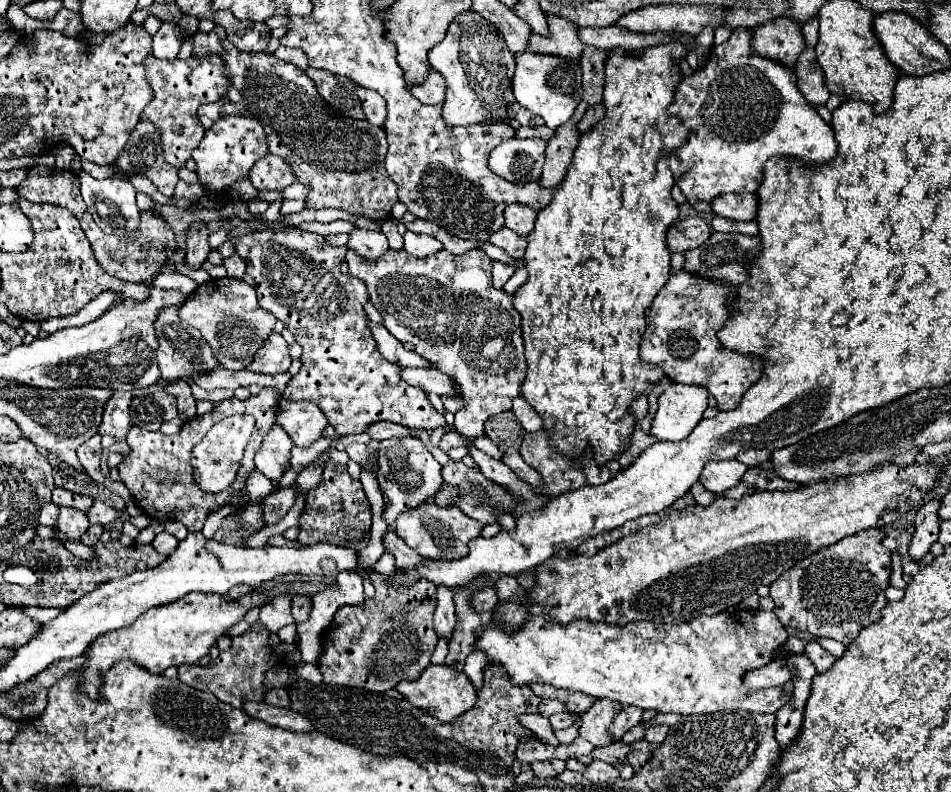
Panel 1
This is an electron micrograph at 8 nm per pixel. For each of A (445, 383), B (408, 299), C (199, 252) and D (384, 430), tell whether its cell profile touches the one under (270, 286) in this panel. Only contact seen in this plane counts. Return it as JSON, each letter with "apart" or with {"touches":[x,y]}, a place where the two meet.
{"A":{"touches":[411,384]},"B":{"touches":[363,282]},"C":"apart","D":{"touches":[391,422]}}

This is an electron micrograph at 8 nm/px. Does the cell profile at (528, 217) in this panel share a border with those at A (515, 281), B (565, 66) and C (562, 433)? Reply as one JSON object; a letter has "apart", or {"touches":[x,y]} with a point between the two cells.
{"A":"apart","B":"apart","C":{"touches":[534,223]}}

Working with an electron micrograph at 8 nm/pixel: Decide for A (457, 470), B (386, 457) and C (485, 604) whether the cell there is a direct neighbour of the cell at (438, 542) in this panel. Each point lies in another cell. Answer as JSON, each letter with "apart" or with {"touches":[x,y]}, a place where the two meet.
{"A":{"touches":[469,516]},"B":{"touches":[409,509]},"C":"apart"}

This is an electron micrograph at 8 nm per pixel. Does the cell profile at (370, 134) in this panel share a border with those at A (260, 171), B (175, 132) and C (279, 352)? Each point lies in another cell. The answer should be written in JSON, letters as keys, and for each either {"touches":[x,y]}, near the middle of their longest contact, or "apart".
{"A":{"touches":[285,162]},"B":{"touches":[222,96]},"C":"apart"}

